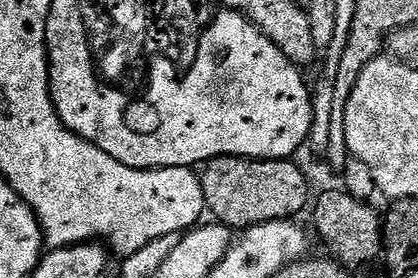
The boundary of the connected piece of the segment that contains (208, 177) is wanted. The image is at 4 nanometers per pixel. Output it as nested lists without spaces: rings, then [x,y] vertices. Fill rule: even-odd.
[[[238,156],[214,157],[205,164],[200,176],[209,216],[214,216],[211,218],[217,224],[231,231],[297,218],[297,213],[304,212],[310,201],[311,178],[287,158],[260,160]]]

